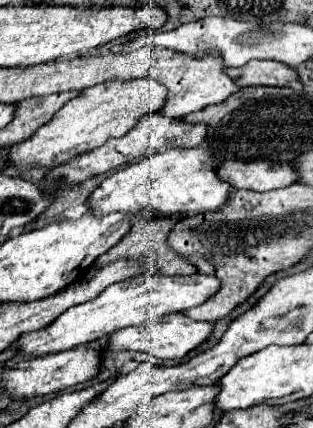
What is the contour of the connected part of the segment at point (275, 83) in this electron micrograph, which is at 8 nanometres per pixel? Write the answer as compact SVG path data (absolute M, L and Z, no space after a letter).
M249 61L243 67L243 73L233 77L233 81L237 81L239 87L249 87L249 85L279 87L295 79L297 79L295 71L285 63L277 63L277 61Z

